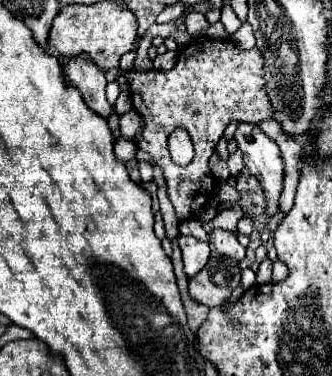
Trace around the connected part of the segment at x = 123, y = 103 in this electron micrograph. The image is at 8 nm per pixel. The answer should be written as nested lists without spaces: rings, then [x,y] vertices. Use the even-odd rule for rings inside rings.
[[[121,91],[115,106],[115,112],[120,116],[128,112],[133,106],[130,93],[128,91]]]

